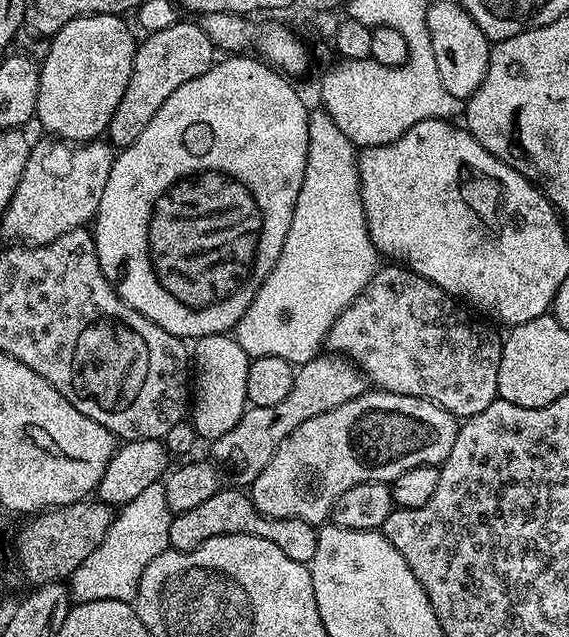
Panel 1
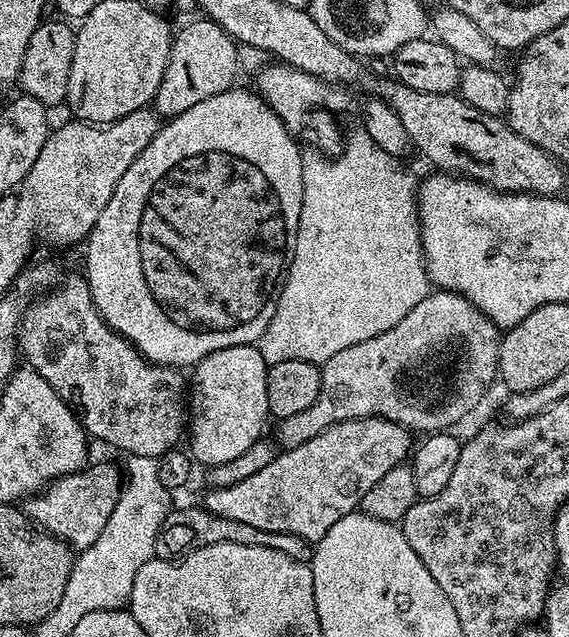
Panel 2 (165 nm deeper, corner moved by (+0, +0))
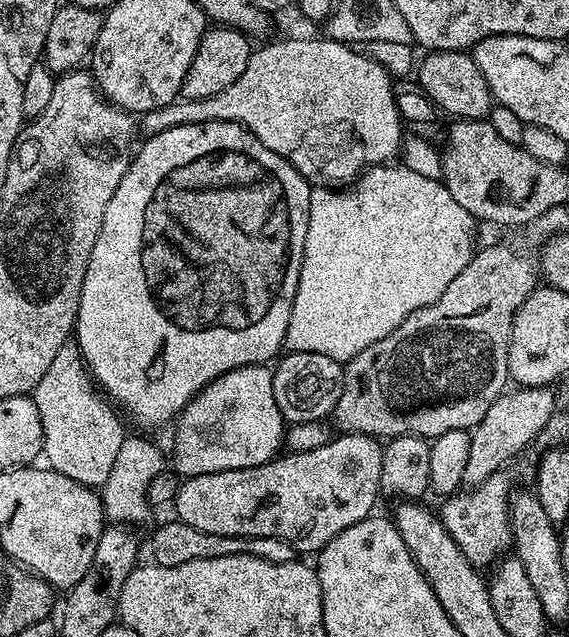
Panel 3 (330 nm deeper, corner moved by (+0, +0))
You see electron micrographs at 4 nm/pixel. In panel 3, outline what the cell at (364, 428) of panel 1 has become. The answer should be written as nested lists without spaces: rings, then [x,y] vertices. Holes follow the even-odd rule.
[[[340,434],[328,440],[326,446],[318,446],[318,450],[280,454],[262,466],[190,476],[176,492],[175,515],[183,524],[194,526],[206,534],[282,538],[290,542],[297,553],[316,554],[338,534],[342,534],[346,526],[354,526],[354,522],[373,515],[376,496],[381,495],[383,453],[379,439],[359,434]]]

